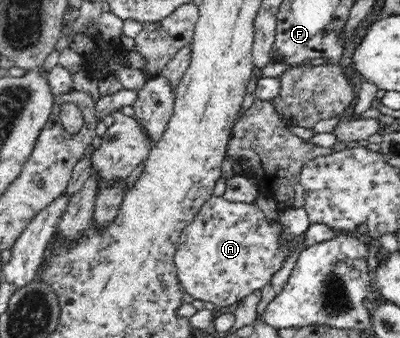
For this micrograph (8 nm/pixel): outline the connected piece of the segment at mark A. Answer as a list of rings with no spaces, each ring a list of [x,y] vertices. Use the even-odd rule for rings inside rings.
[[[213,194],[207,198],[203,207],[199,209],[199,213],[196,213],[195,219],[187,225],[179,238],[180,242],[177,244],[173,260],[181,287],[194,299],[211,301],[217,307],[237,304],[243,297],[251,295],[253,291],[259,291],[265,285],[269,285],[272,276],[285,265],[287,257],[291,255],[289,249],[297,247],[299,243],[303,243],[305,248],[311,247],[315,243],[329,241],[336,235],[331,228],[316,223],[310,223],[303,235],[292,238],[283,239],[281,229],[283,229],[281,223],[279,221],[270,223],[265,213],[254,202],[230,202],[223,196]]]

